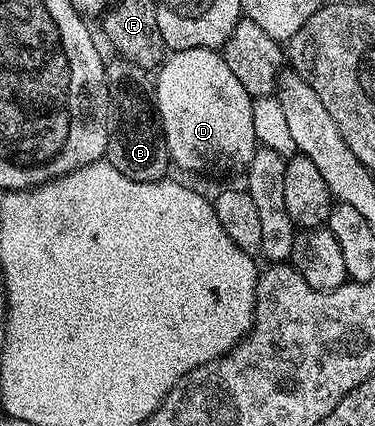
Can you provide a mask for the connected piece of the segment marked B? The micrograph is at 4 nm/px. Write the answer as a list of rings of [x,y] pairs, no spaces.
[[[114,57],[106,63],[110,110],[116,114],[110,125],[105,158],[113,167],[120,169],[126,179],[154,185],[167,178],[169,171],[166,170],[171,170],[172,164],[166,138],[162,136],[161,126],[152,114],[152,87],[149,82],[146,84],[146,75],[147,68],[121,57]]]

